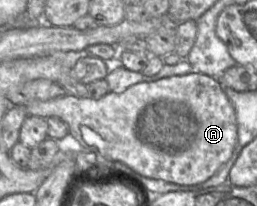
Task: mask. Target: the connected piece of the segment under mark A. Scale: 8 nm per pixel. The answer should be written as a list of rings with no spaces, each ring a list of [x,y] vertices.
[[[199,72],[137,83],[121,93],[109,92],[99,99],[65,94],[47,101],[18,105],[24,107],[27,115],[63,120],[82,151],[119,161],[141,176],[178,185],[202,183],[213,176],[232,157],[238,139],[235,109],[223,86],[217,79]]]

